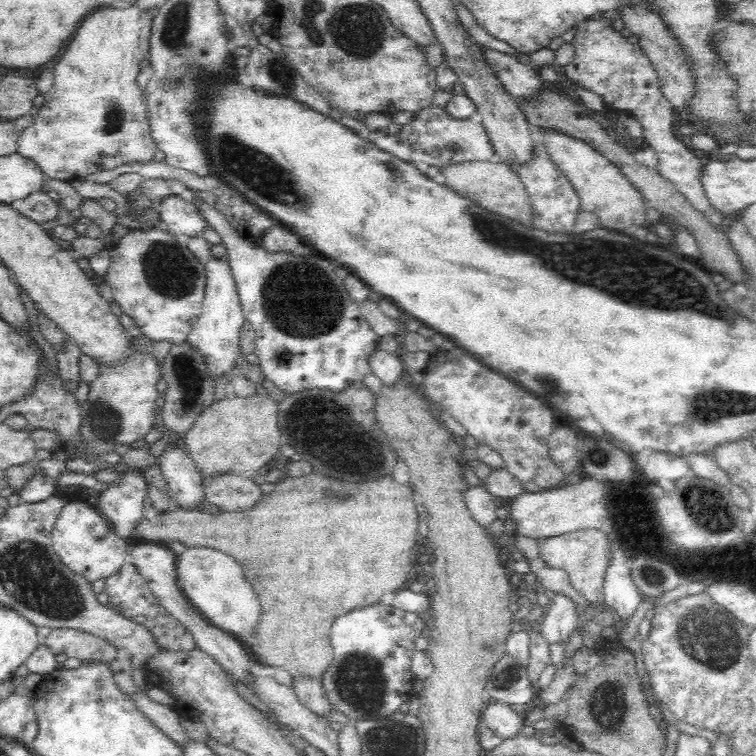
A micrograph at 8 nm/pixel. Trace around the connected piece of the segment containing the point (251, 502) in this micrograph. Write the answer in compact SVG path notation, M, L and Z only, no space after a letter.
M228 473L215 477L204 477L202 489L205 501L212 506L218 506L223 513L245 511L251 509L262 497L260 486L249 476Z

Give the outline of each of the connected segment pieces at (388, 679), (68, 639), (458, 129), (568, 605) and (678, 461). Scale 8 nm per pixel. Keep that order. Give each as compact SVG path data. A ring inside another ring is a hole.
M380 602L360 610L352 610L340 616L332 626L330 638L334 656L330 666L322 674L321 683L330 698L333 711L342 713L350 721L376 721L388 718L399 712L402 704L414 698L413 687L416 679L411 671L411 658L415 653L416 640L426 627L425 617L392 606Z
M52 629L42 642L55 655L64 653L68 659L104 663L116 659L117 648L112 643L84 631Z
M430 105L428 108L415 111L410 123L402 125L402 141L410 144L412 152L420 154L420 158L430 164L442 168L449 164L470 161L496 160L496 154L483 123L452 118L446 109Z
M555 593L545 611L540 634L548 641L548 646L563 642L562 646L566 648L579 622L577 605L571 598Z
M653 452L648 457L648 466L644 468L644 476L648 484L650 480L658 480L658 478L666 478L666 480L682 480L682 478L690 475L690 467L688 467L687 457L674 456L667 452Z

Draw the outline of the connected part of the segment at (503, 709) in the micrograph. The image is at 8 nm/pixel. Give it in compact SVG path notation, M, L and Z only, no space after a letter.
M494 701L488 704L481 715L481 722L489 730L500 735L503 740L514 738L521 733L524 726L524 716L504 702Z

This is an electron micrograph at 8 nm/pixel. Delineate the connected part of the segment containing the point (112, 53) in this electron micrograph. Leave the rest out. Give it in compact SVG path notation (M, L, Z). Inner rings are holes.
M136 4L128 8L100 8L84 18L76 30L62 62L54 68L54 82L44 94L43 106L34 116L32 126L20 132L16 152L38 163L45 178L74 181L101 170L132 164L147 163L156 158L157 146L151 139L149 120L146 118L144 92L139 89L137 76L140 63L149 58L150 14Z

